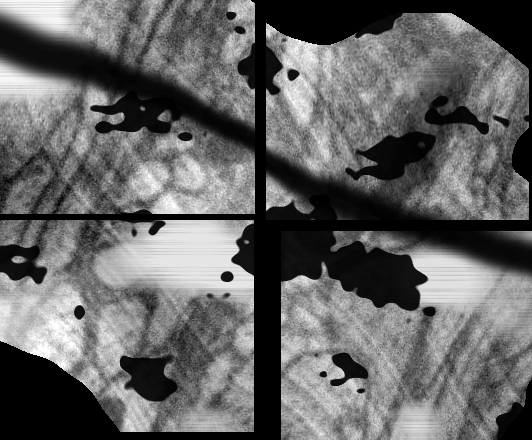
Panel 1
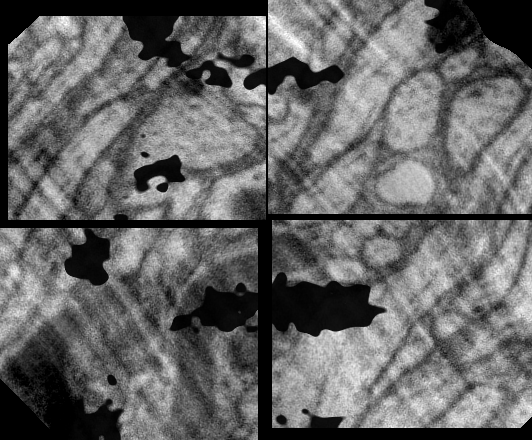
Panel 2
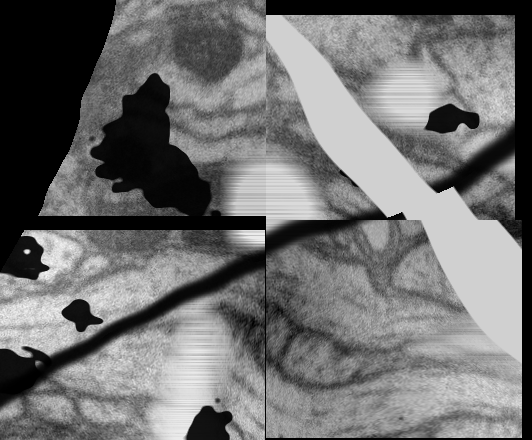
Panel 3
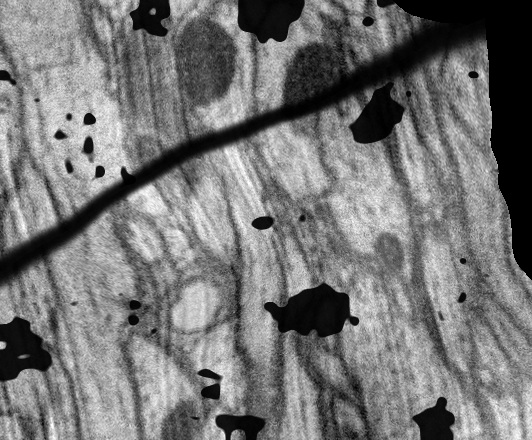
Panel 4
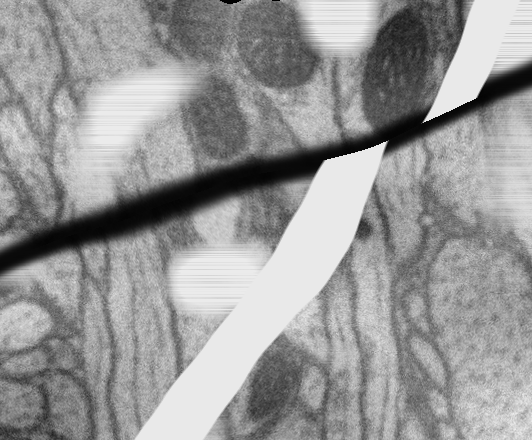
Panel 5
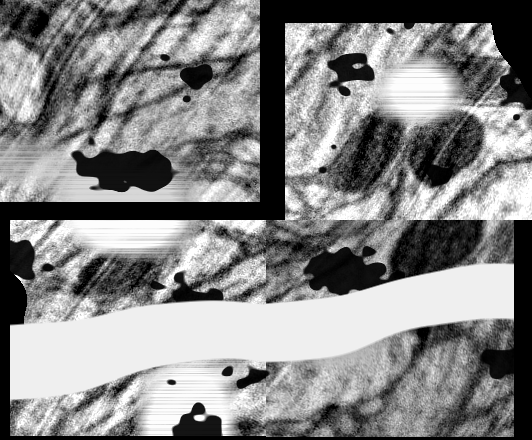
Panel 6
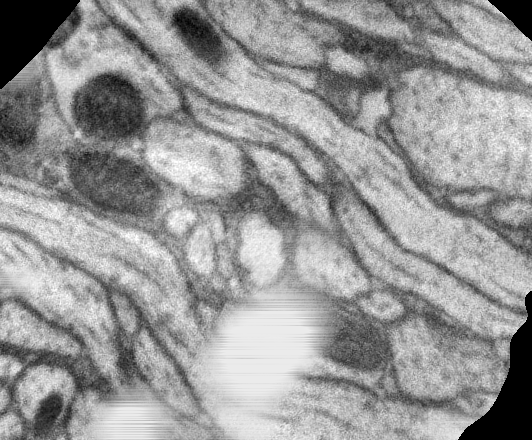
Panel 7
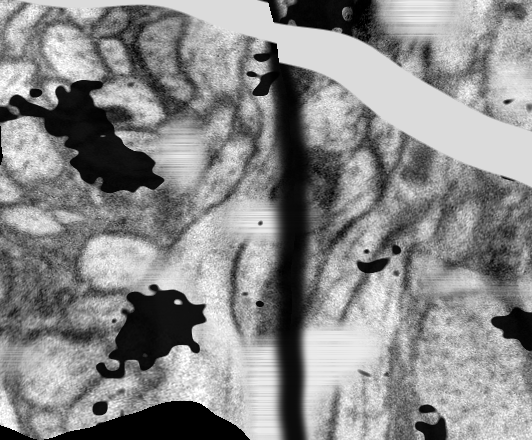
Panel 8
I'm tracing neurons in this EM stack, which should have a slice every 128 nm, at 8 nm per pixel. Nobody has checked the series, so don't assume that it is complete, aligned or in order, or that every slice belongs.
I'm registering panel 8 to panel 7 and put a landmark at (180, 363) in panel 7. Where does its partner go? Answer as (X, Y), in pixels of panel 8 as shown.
(228, 197)

